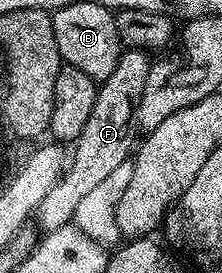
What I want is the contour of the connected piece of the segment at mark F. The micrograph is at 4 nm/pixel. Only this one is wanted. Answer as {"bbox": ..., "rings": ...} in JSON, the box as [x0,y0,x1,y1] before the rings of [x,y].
{"bbox":[37,49,153,232],"rings":[[[124,49],[117,60],[117,68],[105,81],[98,83],[97,100],[93,100],[93,113],[89,116],[81,136],[75,139],[69,161],[53,188],[45,192],[37,211],[39,226],[43,232],[61,228],[70,223],[77,212],[77,204],[102,184],[119,165],[132,157],[137,146],[135,138],[135,109],[142,104],[145,95],[145,80],[153,58],[145,50]]]}

